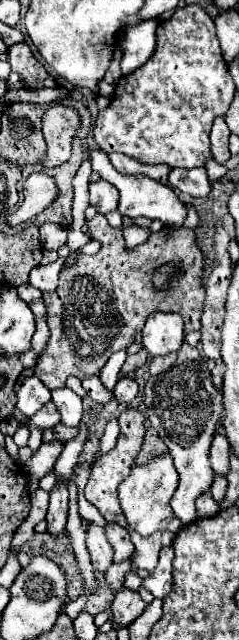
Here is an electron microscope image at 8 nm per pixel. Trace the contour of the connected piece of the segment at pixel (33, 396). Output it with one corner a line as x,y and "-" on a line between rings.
32,375
32,377
28,377
28,379
20,385
16,397
18,397
16,407
18,407
26,417
30,417
30,415
34,415
40,407
44,407
44,405
50,401
50,391
46,389
46,385
44,385
36,375

